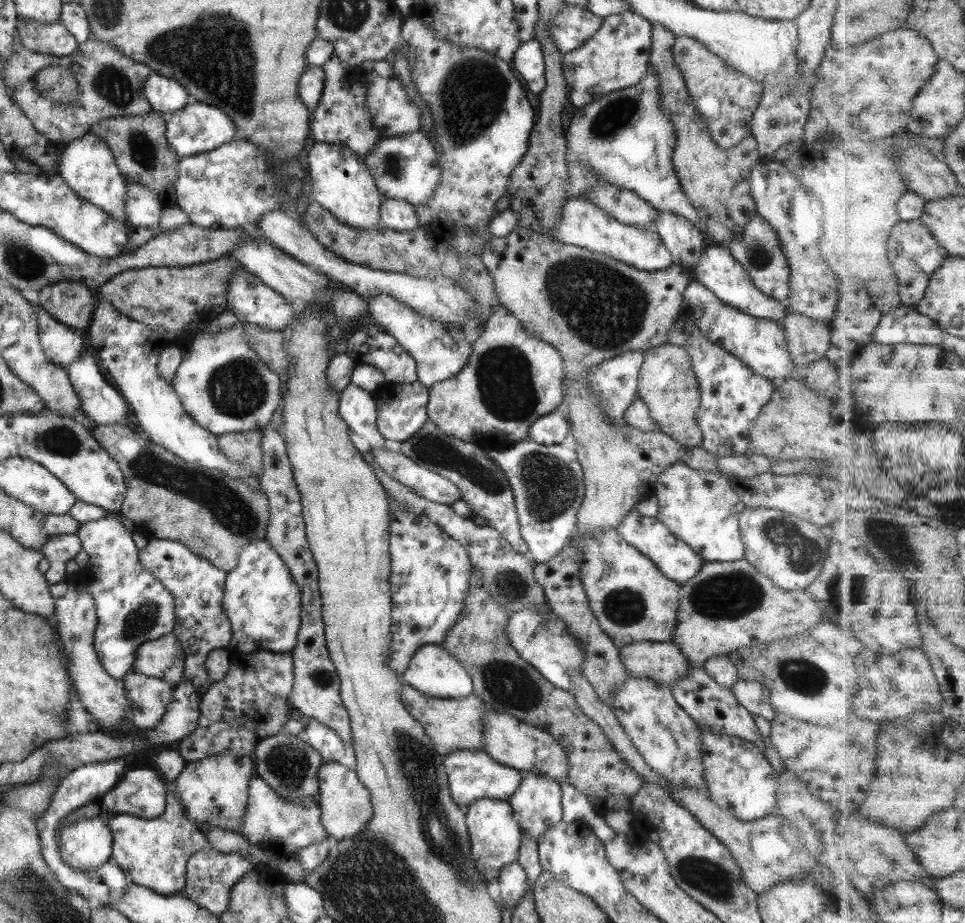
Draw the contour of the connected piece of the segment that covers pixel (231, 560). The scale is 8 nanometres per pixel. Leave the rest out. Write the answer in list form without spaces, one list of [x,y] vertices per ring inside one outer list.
[[[95,425],[90,433],[99,446],[118,464],[123,473],[126,493],[121,513],[128,518],[139,532],[158,539],[180,542],[199,558],[208,560],[223,573],[233,570],[239,551],[250,540],[264,538],[268,520],[268,505],[262,491],[249,488],[240,480],[233,480],[222,472],[203,468],[194,462],[185,462],[168,450],[149,440],[143,440],[129,426]]]

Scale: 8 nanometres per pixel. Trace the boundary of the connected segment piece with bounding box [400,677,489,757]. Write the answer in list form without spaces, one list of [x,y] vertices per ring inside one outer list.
[[[402,677],[401,698],[409,716],[419,723],[429,737],[435,752],[443,757],[456,750],[482,750],[483,717],[488,712],[485,703],[471,693],[459,699],[435,698],[411,688]]]

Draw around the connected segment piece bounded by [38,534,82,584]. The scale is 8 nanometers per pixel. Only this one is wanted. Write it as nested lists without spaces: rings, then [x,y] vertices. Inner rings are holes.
[[[70,534],[49,537],[38,550],[49,563],[43,574],[48,584],[57,584],[66,577],[65,563],[81,551],[79,537]]]

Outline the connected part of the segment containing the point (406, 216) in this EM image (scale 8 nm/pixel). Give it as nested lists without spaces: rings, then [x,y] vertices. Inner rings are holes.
[[[382,198],[379,214],[383,227],[395,232],[411,231],[420,225],[414,206],[403,200]]]

